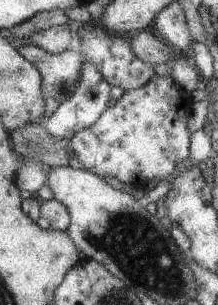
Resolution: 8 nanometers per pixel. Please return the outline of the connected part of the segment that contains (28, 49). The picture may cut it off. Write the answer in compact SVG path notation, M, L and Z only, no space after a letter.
M33 44L23 45L16 51L39 71L40 91L44 100L43 122L73 92L83 56L67 49L60 53L50 53Z

